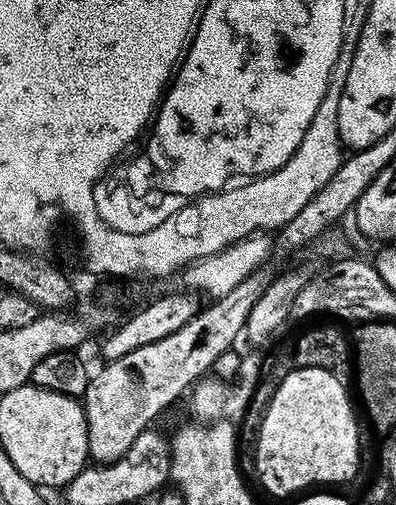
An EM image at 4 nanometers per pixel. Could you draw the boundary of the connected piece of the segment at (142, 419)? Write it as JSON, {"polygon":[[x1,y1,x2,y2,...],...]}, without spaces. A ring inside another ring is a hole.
{"polygon":[[266,269,255,270,233,292,225,296,214,299,210,303,211,307,200,309,189,324,177,328,170,336,165,336,165,340,157,340,153,344,145,344,145,348,137,348,137,352,129,352,117,360,103,364,99,371,91,374,91,383,83,393,81,403,88,424,88,452,90,461,95,464,106,464,116,462,133,448,133,440,141,436,152,425,151,422,162,410,167,410,179,397,186,395,196,382,200,381,212,369,214,360,226,350,232,349,236,345,239,334,244,333,249,312,253,312,253,304,261,300,261,292,269,288,272,275]]}

